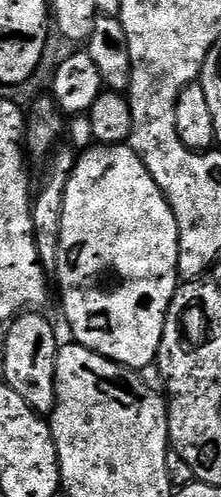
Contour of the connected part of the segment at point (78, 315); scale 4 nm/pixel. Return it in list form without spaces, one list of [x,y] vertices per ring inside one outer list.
[[[127,144],[114,146],[92,146],[76,159],[75,169],[69,178],[69,186],[65,190],[65,206],[61,214],[61,242],[55,252],[54,275],[59,275],[59,292],[63,295],[63,316],[71,327],[74,343],[84,344],[89,350],[109,358],[113,362],[123,364],[126,368],[141,369],[156,363],[161,346],[161,338],[165,330],[165,318],[169,306],[181,283],[179,278],[179,231],[177,218],[169,206],[163,191],[153,182],[149,170],[141,162],[141,158]]]

